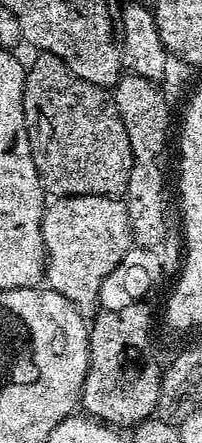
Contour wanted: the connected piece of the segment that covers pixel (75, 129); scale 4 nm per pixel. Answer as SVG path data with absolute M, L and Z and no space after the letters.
M40 53L24 76L24 120L28 126L28 140L32 146L34 165L40 174L44 190L52 197L70 195L123 196L130 181L132 154L126 125L118 113L109 92L90 81L82 81L57 55Z

